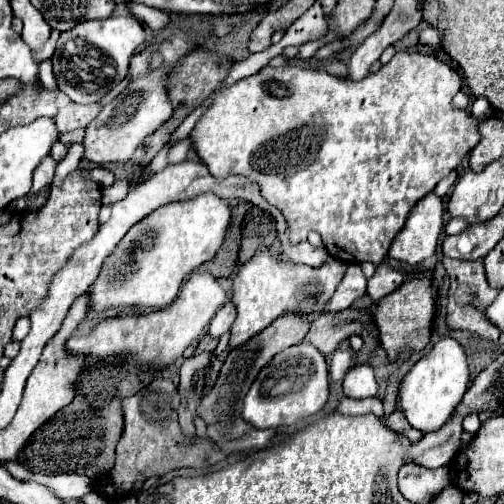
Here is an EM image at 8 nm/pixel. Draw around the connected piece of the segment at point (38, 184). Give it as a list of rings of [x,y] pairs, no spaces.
[[[49,154],[49,158],[43,158],[41,164],[37,166],[37,170],[33,172],[33,186],[31,186],[31,192],[29,192],[29,194],[41,190],[43,186],[49,186],[49,184],[53,182],[55,168],[57,168],[57,162],[53,160],[51,154]]]

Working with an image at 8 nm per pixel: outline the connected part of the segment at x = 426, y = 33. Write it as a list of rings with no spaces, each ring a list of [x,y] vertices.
[[[425,28],[419,32],[419,44],[429,44],[429,46],[439,46],[441,44],[441,32],[433,28]]]

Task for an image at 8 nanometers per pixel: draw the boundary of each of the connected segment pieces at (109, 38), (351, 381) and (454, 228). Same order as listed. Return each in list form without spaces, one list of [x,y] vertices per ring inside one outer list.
[[[111,16],[103,20],[85,20],[71,30],[61,32],[57,40],[53,62],[53,74],[57,86],[77,104],[93,104],[101,100],[113,86],[117,86],[129,68],[129,58],[145,44],[145,32],[133,16]]]
[[[361,364],[361,366],[351,368],[343,380],[343,390],[345,390],[345,396],[355,398],[355,400],[377,398],[379,386],[373,376],[373,368],[369,364]]]
[[[451,218],[449,224],[445,226],[445,232],[447,234],[459,234],[459,232],[465,232],[469,226],[471,226],[471,222],[467,218]]]

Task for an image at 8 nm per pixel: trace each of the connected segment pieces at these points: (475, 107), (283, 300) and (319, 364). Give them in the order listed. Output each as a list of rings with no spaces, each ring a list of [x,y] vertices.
[[[475,100],[473,104],[471,104],[471,114],[475,116],[475,118],[489,118],[489,116],[495,116],[495,110],[489,106],[489,102],[487,100]]]
[[[277,250],[257,252],[251,260],[239,266],[239,272],[233,280],[233,304],[237,306],[237,318],[231,326],[233,348],[247,342],[251,336],[259,334],[265,326],[269,326],[279,314],[289,310],[313,314],[313,320],[321,314],[323,304],[333,296],[337,284],[345,274],[345,266],[341,260],[329,258],[329,264],[321,268],[309,268],[305,264],[287,262],[287,258]]]
[[[293,346],[277,354],[269,366],[265,366],[253,386],[249,388],[241,416],[253,428],[279,428],[291,426],[301,418],[307,418],[323,408],[329,394],[327,364],[315,346]]]

